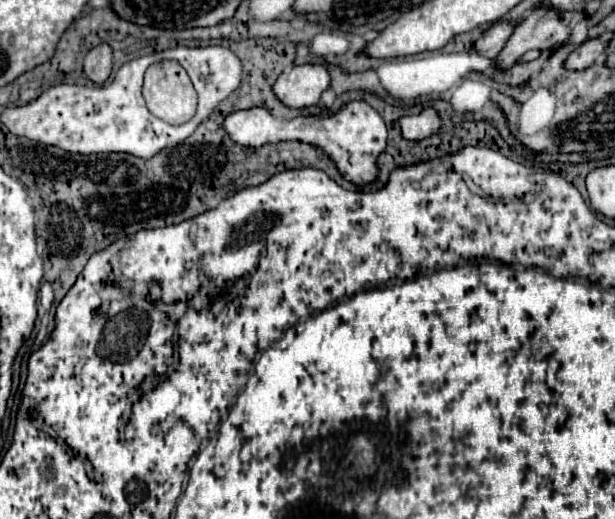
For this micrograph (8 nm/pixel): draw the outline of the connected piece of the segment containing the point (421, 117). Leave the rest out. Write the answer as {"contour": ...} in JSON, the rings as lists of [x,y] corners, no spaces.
{"contour":[[[423,109],[419,115],[403,117],[401,119],[401,131],[405,139],[419,141],[429,137],[431,133],[437,133],[441,127],[441,119],[435,109]]]}

